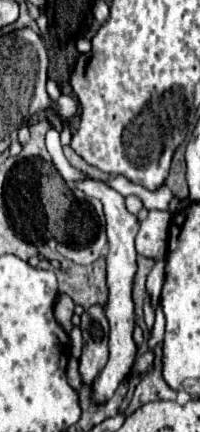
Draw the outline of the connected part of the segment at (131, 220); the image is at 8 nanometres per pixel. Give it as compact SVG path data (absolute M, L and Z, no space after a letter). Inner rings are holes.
M86 178L78 182L78 188L92 198L98 198L104 204L104 214L106 214L106 230L108 230L108 256L106 256L106 280L108 280L108 304L106 304L106 316L110 322L110 358L100 376L94 382L94 402L106 402L122 378L130 372L134 358L136 358L136 344L132 340L132 330L134 330L134 300L132 300L132 288L134 288L134 276L136 276L136 248L134 248L134 238L138 234L140 222L134 214L130 214L124 206L124 198L108 188L104 182Z

